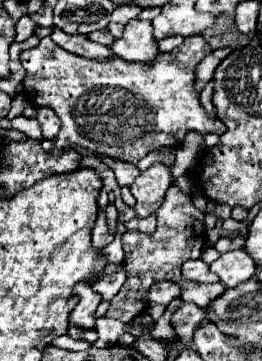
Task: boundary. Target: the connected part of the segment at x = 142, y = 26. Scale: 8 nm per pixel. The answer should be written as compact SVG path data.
M139 18L129 20L123 36L111 44L111 50L127 62L155 60L159 54L159 48L157 48L157 40L153 38L151 22L139 20Z

